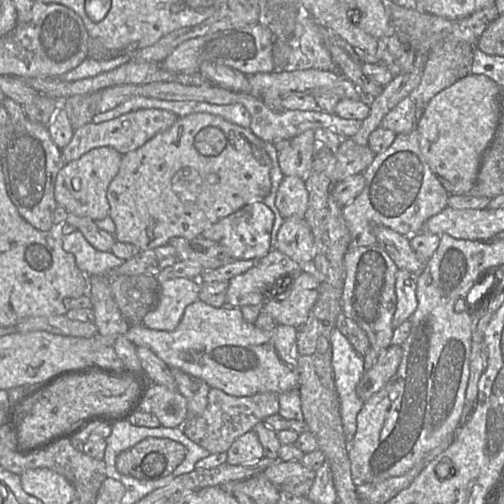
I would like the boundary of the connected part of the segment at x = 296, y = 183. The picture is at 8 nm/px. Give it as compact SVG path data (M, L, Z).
M284 176L275 203L283 219L291 216L304 217L308 205L308 191L304 178Z

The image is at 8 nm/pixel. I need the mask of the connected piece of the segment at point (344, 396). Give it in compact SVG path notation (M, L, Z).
M337 327L331 333L331 347L332 369L343 432L346 440L351 442L357 430L357 415L364 403L356 392L365 372L364 356L357 353Z

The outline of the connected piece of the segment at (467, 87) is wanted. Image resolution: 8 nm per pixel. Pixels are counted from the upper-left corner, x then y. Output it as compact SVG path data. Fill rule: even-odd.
M469 73L434 95L417 123L420 151L449 195L464 195L474 186L483 155L500 120L500 86L483 74Z

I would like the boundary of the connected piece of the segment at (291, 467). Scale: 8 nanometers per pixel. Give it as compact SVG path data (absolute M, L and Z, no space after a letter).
M280 461L269 466L262 473L279 491L285 491L295 496L306 496L313 485L315 472L302 465L300 461Z

